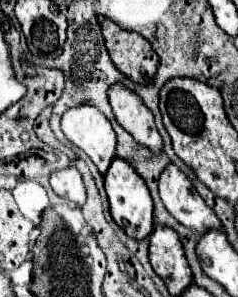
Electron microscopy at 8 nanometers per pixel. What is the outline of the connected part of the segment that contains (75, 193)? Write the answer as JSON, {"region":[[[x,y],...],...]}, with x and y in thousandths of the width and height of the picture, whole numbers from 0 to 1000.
{"region":[[[286,559],[269,572],[235,572],[218,593],[210,593],[210,620],[218,620],[218,640],[261,660],[261,667],[286,667],[303,680],[319,680],[328,694],[345,694],[361,680],[361,640],[353,640],[353,613],[345,613],[345,593],[336,579],[319,572],[319,559]]]}

